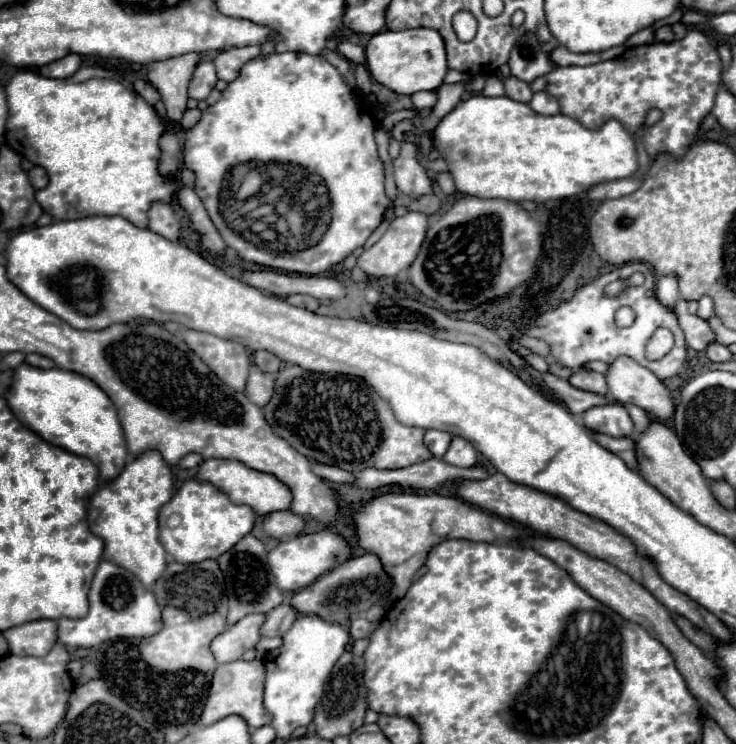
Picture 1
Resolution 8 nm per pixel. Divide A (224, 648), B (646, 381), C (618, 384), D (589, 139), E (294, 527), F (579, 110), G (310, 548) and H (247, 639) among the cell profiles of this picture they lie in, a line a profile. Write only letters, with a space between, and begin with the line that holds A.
A H
B C
D
E
F
G

